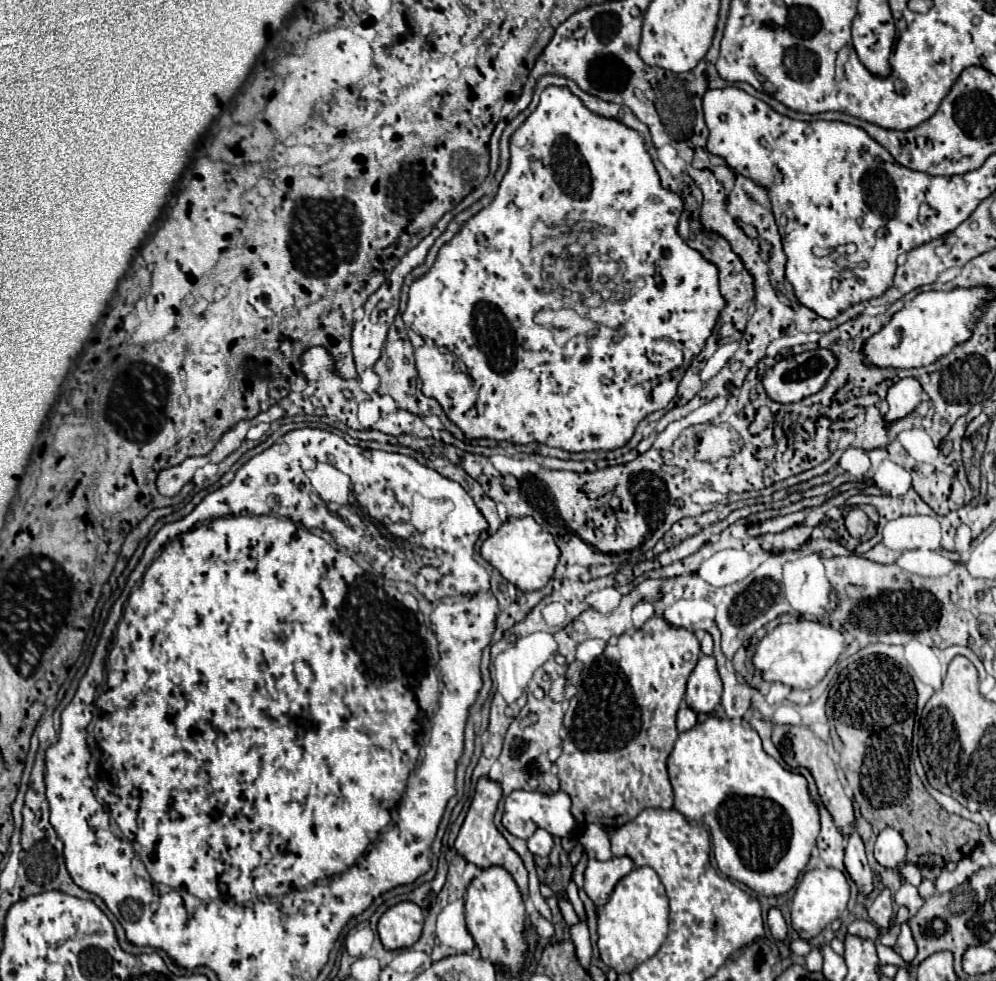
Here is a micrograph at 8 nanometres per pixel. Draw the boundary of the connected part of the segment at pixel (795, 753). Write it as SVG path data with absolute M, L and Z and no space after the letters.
M774 725L774 733L772 733L772 741L778 747L778 751L782 753L784 761L790 767L808 767L816 779L818 785L818 793L824 801L824 805L828 807L828 811L834 817L834 823L840 827L840 831L844 835L850 835L854 829L854 809L852 809L852 801L846 797L840 781L838 781L838 773L834 767L834 761L828 757L828 747L826 743L814 735L812 729L804 727L804 725Z

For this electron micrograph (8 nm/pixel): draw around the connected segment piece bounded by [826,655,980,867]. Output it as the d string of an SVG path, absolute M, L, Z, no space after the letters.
M868 655L840 671L838 681L832 685L828 695L826 715L830 727L834 727L832 737L836 739L834 747L840 753L840 767L848 777L848 785L854 791L854 801L858 803L862 817L872 825L874 833L892 827L908 843L910 863L918 867L944 867L946 863L957 863L962 857L968 857L972 853L972 849L980 841L980 827L968 819L944 813L944 809L940 809L940 805L936 805L936 801L928 797L928 791L916 775L916 769L910 767L908 749L912 743L916 699L918 693L906 667L884 655Z

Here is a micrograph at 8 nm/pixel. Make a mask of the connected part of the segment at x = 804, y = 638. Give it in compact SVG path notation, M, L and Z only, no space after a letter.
M800 619L796 623L782 623L774 627L758 645L754 655L754 665L760 669L762 679L782 681L784 685L810 689L822 681L826 671L838 661L840 653L846 649L846 641L840 631L818 621Z

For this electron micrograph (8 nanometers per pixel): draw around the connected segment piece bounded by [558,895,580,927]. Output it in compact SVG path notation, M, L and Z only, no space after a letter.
M558 895L558 907L560 907L560 913L562 913L562 917L564 917L564 921L566 921L566 925L568 925L568 927L572 927L572 925L580 923L580 917L576 915L576 911L574 911L572 903L570 903L564 895Z

